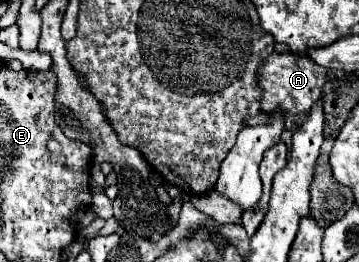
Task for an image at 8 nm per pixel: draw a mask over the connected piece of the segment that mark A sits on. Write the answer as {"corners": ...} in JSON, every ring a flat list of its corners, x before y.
{"corners":[[293,52,273,54,269,56,269,62,261,66,259,84,265,90,263,100,261,100,261,110,263,112,281,110,289,114,309,112,311,106,319,100,325,82,327,82,327,68,313,62,309,56,297,56]]}

